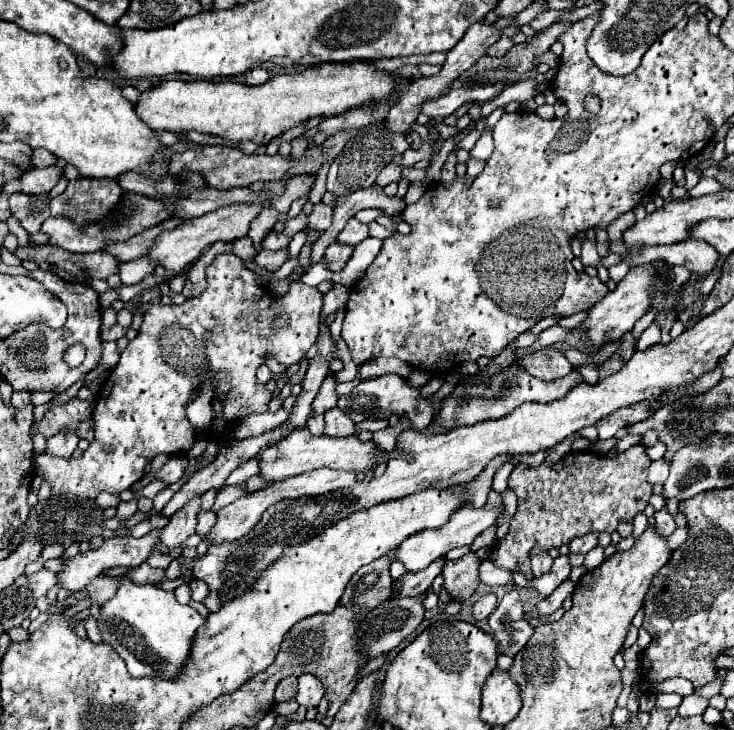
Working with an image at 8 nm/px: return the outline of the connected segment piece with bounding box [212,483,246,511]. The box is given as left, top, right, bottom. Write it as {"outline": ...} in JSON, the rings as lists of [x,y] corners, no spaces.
{"outline":[[[240,483],[240,485],[232,485],[232,487],[222,487],[222,489],[218,491],[218,497],[216,497],[214,505],[212,505],[212,511],[220,511],[222,507],[230,505],[234,499],[242,497],[244,493],[246,493],[246,491],[244,491],[244,485],[242,485],[242,483]]]}

